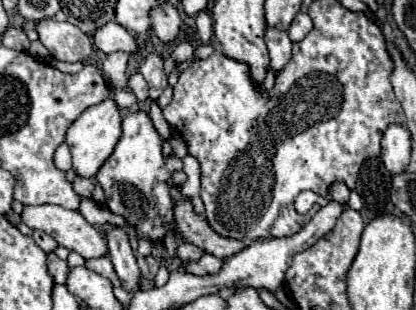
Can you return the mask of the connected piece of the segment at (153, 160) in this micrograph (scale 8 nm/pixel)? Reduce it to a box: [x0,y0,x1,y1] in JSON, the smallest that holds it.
[95,111,183,239]

